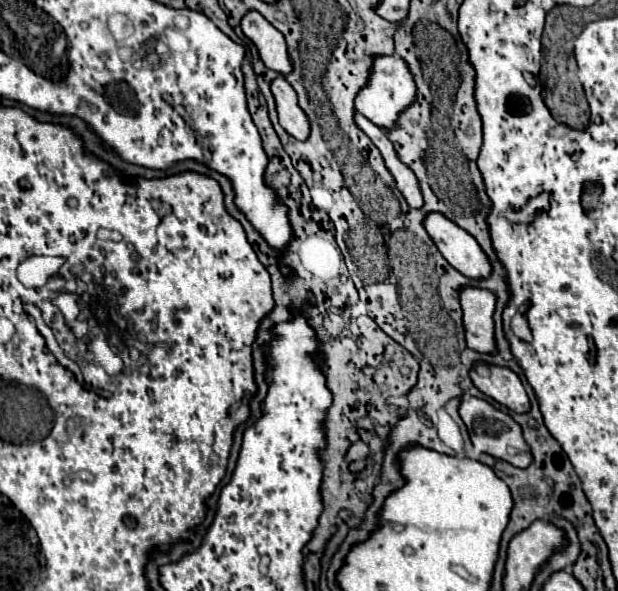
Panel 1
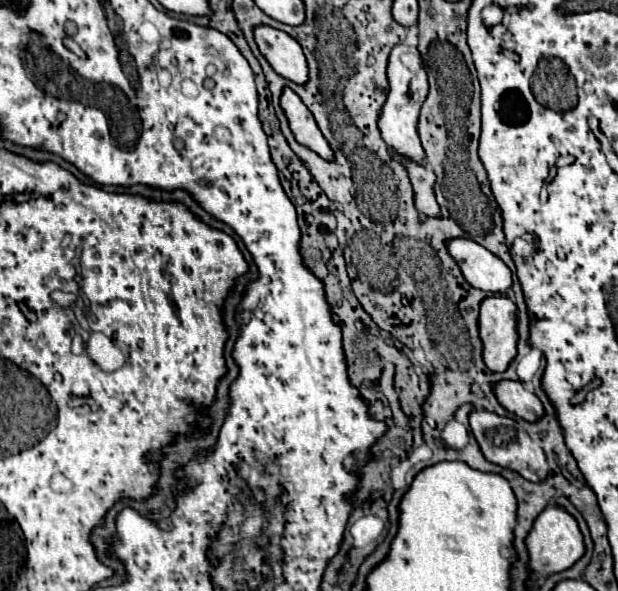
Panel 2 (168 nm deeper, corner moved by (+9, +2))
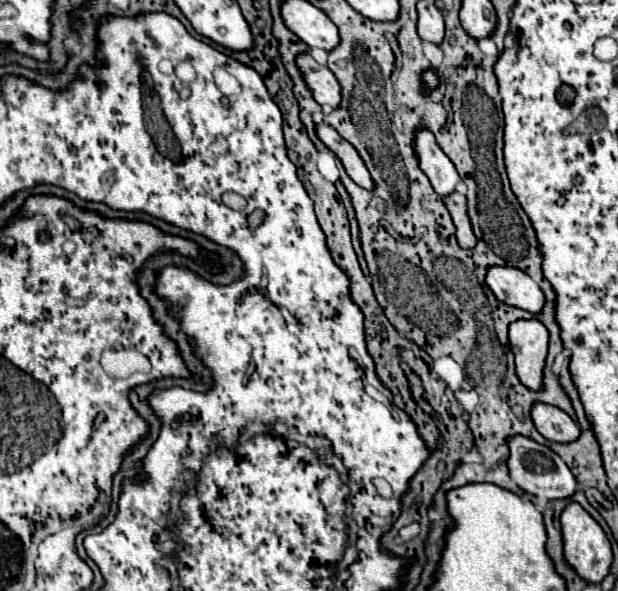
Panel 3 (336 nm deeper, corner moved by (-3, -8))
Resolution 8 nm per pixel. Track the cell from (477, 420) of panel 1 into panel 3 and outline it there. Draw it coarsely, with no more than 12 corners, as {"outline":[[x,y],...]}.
{"outline":[[509,439],[511,479],[541,499],[567,499],[577,479],[549,447]]}

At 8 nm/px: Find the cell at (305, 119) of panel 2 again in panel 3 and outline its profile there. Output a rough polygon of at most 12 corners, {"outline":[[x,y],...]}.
{"outline":[[317,125],[321,141],[359,187],[375,189],[369,169],[333,127]]}

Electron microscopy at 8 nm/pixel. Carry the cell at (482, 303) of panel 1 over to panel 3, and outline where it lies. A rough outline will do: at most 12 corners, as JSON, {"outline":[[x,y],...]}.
{"outline":[[537,319],[509,325],[517,377],[543,389],[549,331]]}

